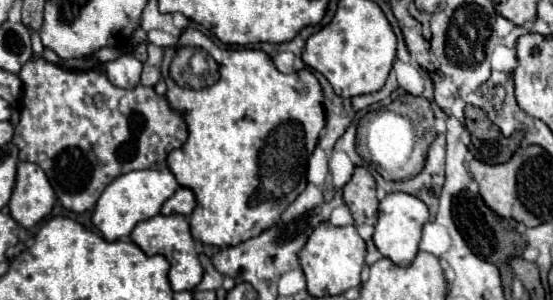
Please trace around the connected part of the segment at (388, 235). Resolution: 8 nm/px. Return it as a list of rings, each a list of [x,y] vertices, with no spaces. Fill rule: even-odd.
[[[393,192],[387,194],[381,204],[379,204],[379,220],[375,224],[375,234],[373,234],[373,242],[377,246],[377,250],[389,258],[391,262],[395,262],[397,266],[409,266],[417,252],[419,252],[419,240],[421,240],[421,228],[423,224],[429,220],[429,210],[427,206],[411,196],[411,194],[403,194],[403,192]]]

